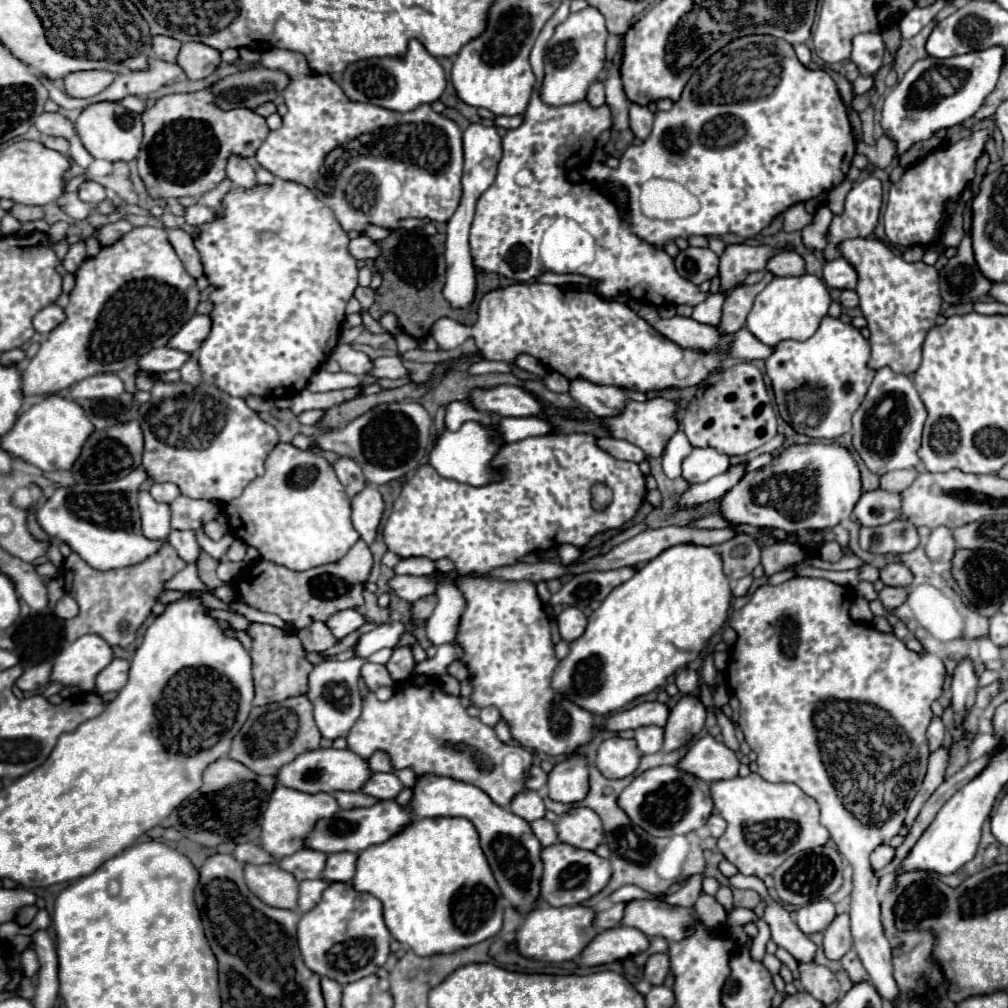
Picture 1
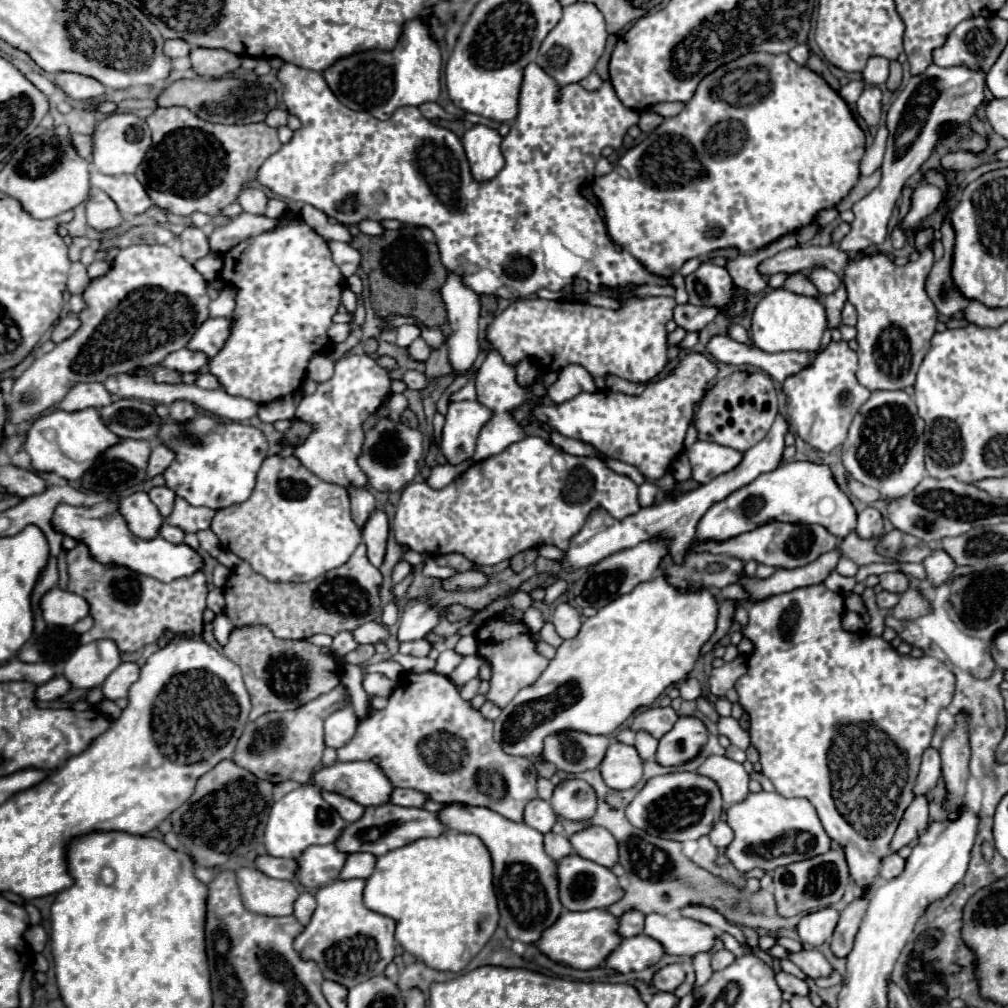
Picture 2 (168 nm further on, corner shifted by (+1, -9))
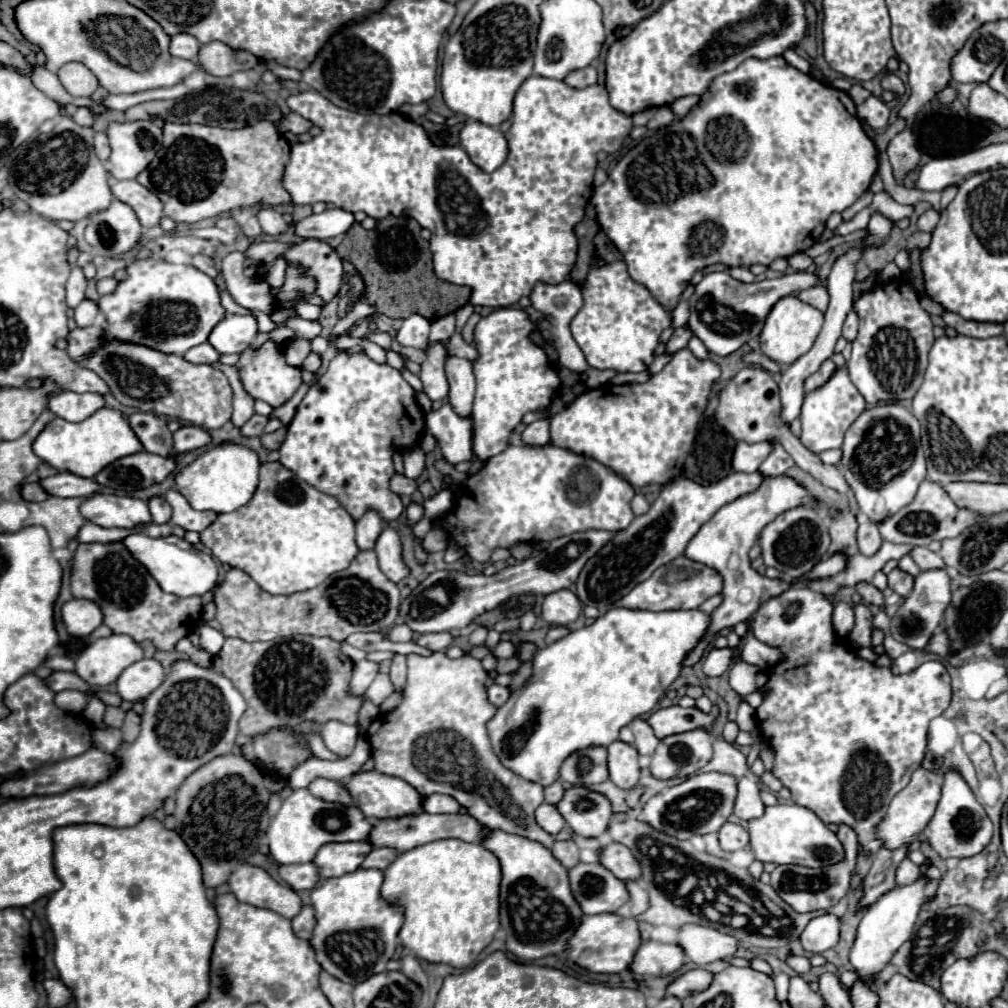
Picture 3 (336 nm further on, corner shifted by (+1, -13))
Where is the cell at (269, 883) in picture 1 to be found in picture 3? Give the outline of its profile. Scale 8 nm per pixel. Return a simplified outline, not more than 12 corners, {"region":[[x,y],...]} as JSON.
{"region":[[243,863],[229,889],[241,903],[285,919],[301,911],[291,887],[265,869]]}

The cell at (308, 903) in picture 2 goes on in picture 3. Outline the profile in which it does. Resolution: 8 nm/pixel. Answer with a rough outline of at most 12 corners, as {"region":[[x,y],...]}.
{"region":[[305,905],[291,923],[299,939],[309,941],[315,911]]}

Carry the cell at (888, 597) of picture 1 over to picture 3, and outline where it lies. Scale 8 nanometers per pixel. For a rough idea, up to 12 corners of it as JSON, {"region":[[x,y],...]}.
{"region":[[861,581],[855,591],[865,603],[881,605],[883,593],[871,583]]}

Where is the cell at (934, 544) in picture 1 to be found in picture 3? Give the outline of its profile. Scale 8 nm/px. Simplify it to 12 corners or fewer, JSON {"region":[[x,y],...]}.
{"region":[[945,569],[923,571],[891,617],[893,639],[925,649],[951,601]]}

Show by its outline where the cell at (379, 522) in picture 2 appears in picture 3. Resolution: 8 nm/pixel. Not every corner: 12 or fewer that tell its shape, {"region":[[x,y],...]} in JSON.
{"region":[[393,527],[383,529],[375,553],[393,583],[409,575],[401,541]]}

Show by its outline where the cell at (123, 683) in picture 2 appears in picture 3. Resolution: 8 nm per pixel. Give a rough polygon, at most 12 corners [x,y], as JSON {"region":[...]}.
{"region":[[157,659],[129,665],[117,679],[125,701],[145,699],[165,679]]}

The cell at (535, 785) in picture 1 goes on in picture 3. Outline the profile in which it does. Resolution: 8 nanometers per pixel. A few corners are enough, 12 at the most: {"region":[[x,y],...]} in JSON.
{"region":[[555,781],[545,787],[545,801],[559,803],[565,789],[563,783]]}

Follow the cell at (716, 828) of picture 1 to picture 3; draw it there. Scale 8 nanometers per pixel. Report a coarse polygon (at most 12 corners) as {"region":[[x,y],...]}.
{"region":[[725,823],[719,841],[725,851],[749,845],[745,827]]}

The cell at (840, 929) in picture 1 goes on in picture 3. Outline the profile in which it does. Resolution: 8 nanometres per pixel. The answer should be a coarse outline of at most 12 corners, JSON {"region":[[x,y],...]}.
{"region":[[907,847],[879,849],[863,881],[861,905],[895,887],[895,867]]}

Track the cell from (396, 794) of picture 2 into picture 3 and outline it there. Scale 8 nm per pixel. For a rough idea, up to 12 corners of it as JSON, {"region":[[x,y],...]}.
{"region":[[429,795],[427,813],[459,813],[461,805],[451,795]]}

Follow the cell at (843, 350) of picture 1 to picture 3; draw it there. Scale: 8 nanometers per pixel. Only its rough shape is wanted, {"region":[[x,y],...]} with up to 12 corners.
{"region":[[847,369],[805,395],[801,443],[815,455],[843,445],[865,411]]}

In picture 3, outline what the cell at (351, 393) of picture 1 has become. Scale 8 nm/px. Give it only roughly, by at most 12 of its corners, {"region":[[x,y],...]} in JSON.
{"region":[[343,351],[299,403],[279,463],[355,521],[405,509],[395,451],[423,409]]}

